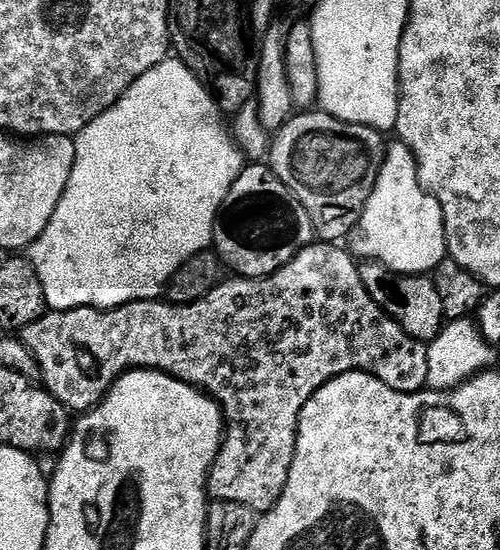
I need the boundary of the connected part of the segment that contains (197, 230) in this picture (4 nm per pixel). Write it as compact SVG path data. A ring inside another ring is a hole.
M166 59L157 65L152 65L145 73L138 73L132 85L105 110L101 116L76 134L73 147L73 170L69 172L69 181L65 185L63 195L55 207L45 229L28 246L27 260L33 266L35 275L43 287L45 304L50 310L62 309L114 309L132 301L147 301L162 296L169 280L183 267L183 263L192 257L204 254L213 244L213 217L231 183L237 178L238 166L233 166L239 160L239 149L231 136L230 130L221 126L222 110L217 107L208 109L205 100L210 100L211 94L196 75L179 59Z

